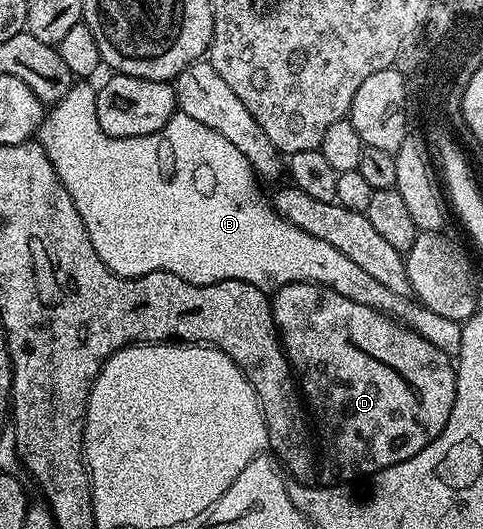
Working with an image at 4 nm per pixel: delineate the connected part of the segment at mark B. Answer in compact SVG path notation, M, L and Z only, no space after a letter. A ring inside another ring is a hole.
M91 84L72 85L71 91L44 113L43 122L39 126L37 141L43 147L45 156L49 156L49 164L53 164L61 184L65 184L77 212L85 224L85 232L89 232L89 240L93 240L93 248L97 248L97 256L101 256L104 264L117 276L140 278L149 272L173 272L173 276L181 276L181 280L189 280L198 286L213 284L221 280L245 280L245 284L253 284L264 292L274 292L285 284L293 284L294 282L316 282L318 286L330 286L341 296L349 296L349 300L357 300L357 304L365 304L389 318L402 322L411 330L416 330L425 340L429 340L434 346L441 348L441 352L445 352L448 356L458 355L461 348L461 332L463 331L460 323L449 320L449 316L437 316L437 312L425 309L422 304L410 297L402 298L389 292L389 288L385 288L385 284L373 280L373 276L365 273L359 265L353 264L353 260L349 260L349 256L345 256L345 252L337 252L337 248L333 248L333 244L325 244L325 240L317 240L317 236L309 236L309 232L301 232L301 228L297 228L292 222L285 221L282 216L275 212L274 205L268 199L266 202L259 195L258 184L260 185L260 183L257 181L255 171L251 169L249 160L245 160L245 156L241 156L241 152L237 152L237 148L233 148L233 144L229 144L229 140L225 140L225 136L221 136L221 132L213 132L213 128L205 128L205 124L193 120L193 116L185 116L176 112L165 124L165 128L152 134L133 136L132 138L110 138L101 128L101 124L97 124L96 87L87 85Z

